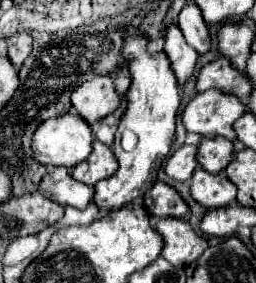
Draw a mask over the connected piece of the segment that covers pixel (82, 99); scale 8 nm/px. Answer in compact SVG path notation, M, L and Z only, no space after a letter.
M109 75L93 77L91 81L85 81L71 95L71 105L89 125L113 113L119 107L119 101L121 99Z

